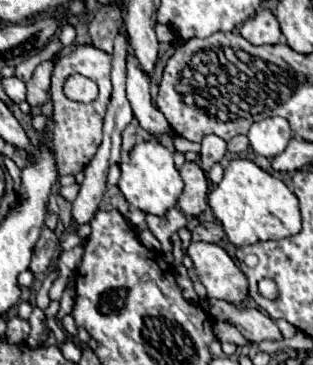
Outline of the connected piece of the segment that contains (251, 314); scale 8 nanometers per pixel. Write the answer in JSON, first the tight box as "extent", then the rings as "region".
{"extent":[208,298,282,344],"region":[[[208,298],[208,314],[220,320],[228,320],[254,344],[260,344],[264,340],[282,340],[282,334],[274,320],[256,308],[238,308],[224,300]]]}

